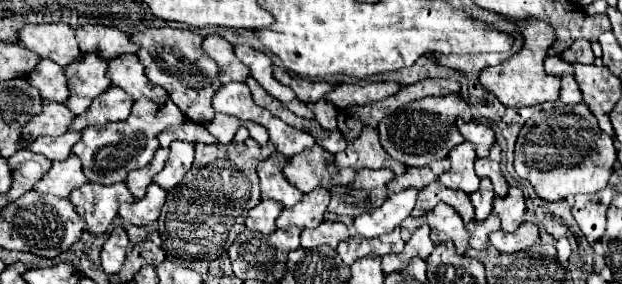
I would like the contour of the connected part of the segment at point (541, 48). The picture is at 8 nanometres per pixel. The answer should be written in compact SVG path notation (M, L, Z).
M529 18L529 20L511 20L515 28L523 34L523 46L519 52L515 52L511 58L503 61L503 64L495 67L487 67L479 74L479 82L483 88L493 92L497 100L507 108L523 108L523 106L535 106L543 102L555 102L559 98L559 76L549 76L543 70L543 60L547 56L547 48L553 44L553 28L549 28L545 22Z

